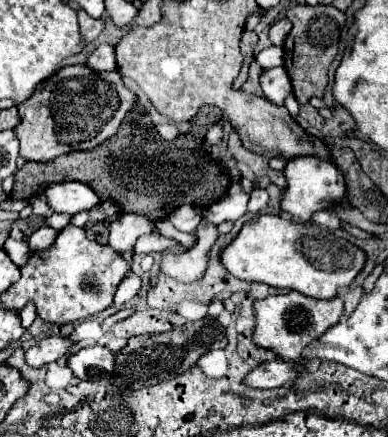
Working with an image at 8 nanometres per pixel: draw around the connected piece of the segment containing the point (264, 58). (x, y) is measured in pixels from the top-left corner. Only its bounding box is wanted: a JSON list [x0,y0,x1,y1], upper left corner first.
[255,46,283,68]

